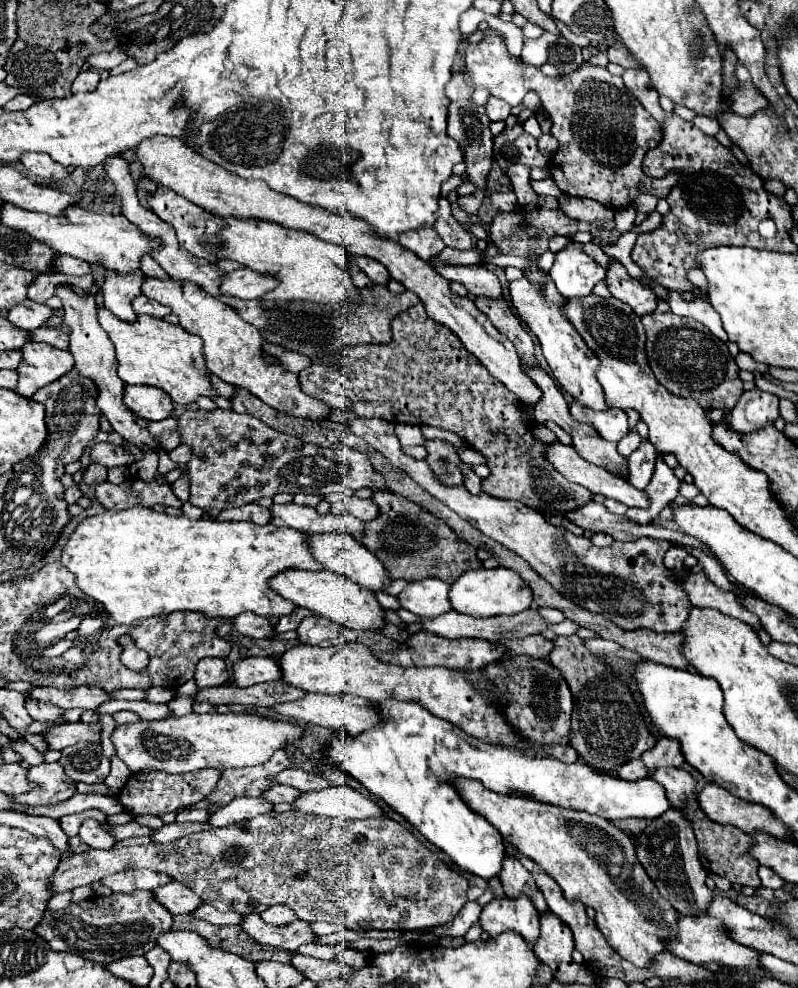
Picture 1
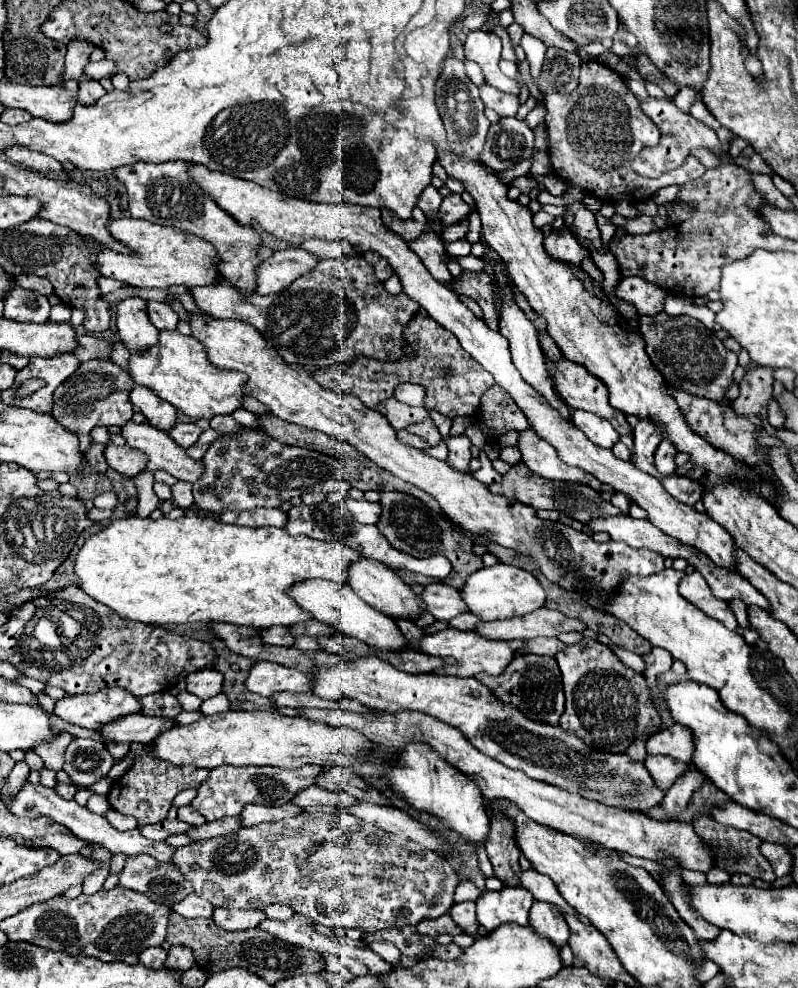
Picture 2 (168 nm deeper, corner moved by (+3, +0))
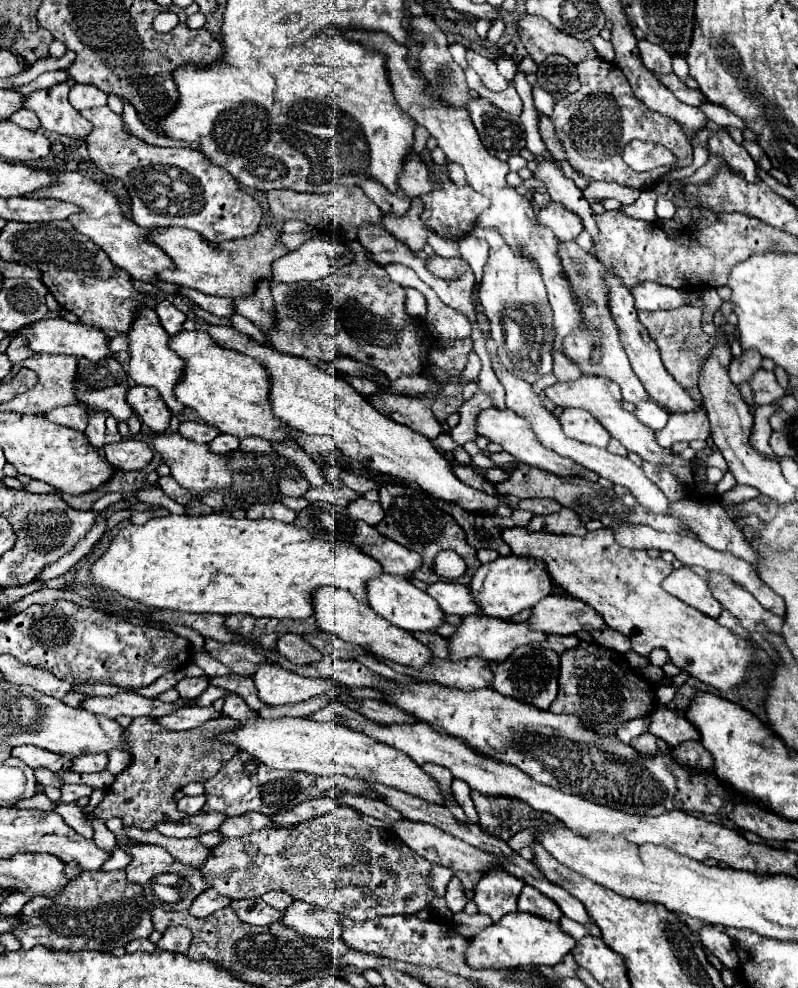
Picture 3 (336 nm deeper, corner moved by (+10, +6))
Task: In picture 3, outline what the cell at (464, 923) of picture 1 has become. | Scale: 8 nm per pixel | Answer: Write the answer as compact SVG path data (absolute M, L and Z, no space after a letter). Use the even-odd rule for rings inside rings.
M454 876L452 880L450 880L450 884L448 884L448 892L446 892L446 902L448 902L448 908L456 914L456 912L462 912L464 910L464 906L466 906L466 902L468 902L468 898L466 898L466 894L464 894L464 886L462 886L462 882Z

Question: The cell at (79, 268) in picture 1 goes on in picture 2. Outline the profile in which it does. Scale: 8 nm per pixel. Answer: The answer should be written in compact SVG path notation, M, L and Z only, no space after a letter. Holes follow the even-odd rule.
M105 276L97 278L97 284L99 284L99 288L101 288L101 292L103 292L103 294L107 294L107 292L115 292L117 288L127 286L127 284L121 284L121 282L119 280L115 280L115 278L105 278Z

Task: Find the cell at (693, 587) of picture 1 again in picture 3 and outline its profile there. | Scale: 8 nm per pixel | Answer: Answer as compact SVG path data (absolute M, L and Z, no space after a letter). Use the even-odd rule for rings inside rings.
M682 566L678 570L672 570L666 576L662 588L668 594L680 598L682 602L694 606L696 610L704 612L706 616L716 618L722 612L722 606L720 606L718 600L712 598L710 590L708 590L708 584L700 576L696 576L690 568L686 568L686 566Z

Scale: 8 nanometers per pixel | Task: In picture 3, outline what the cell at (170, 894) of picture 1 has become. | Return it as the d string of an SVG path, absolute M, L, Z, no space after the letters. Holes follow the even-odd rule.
M210 888L210 890L202 892L202 894L194 900L194 904L190 906L188 912L190 912L192 916L206 918L206 916L210 916L210 914L214 914L216 910L222 910L222 908L226 908L226 906L230 906L230 900L228 900L226 896L220 896L214 888Z

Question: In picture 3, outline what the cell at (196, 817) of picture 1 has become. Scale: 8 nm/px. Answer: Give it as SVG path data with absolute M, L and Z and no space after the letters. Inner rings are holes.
M184 796L182 800L178 800L178 808L182 812L188 812L192 816L192 814L196 814L196 812L202 810L204 802L206 802L204 796Z

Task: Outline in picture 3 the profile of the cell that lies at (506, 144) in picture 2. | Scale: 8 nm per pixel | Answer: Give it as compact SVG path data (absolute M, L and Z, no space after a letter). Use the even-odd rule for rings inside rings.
M472 98L468 102L470 118L482 138L486 150L500 160L508 160L526 146L524 126L518 116L506 114L484 98Z

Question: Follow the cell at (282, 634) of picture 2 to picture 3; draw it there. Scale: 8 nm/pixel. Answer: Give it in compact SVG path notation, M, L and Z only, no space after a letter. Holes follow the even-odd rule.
M284 634L284 636L280 636L280 640L278 640L278 652L288 662L298 664L298 666L308 666L308 664L320 662L320 658L322 658L322 654L316 648L312 648L298 634Z

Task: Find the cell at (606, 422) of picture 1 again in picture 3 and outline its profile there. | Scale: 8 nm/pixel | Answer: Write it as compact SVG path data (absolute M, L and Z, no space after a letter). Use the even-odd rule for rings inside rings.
M566 408L562 410L562 416L558 414L562 432L570 436L572 440L580 440L582 444L594 444L598 448L606 448L610 434L602 428L600 422L592 414L580 408Z

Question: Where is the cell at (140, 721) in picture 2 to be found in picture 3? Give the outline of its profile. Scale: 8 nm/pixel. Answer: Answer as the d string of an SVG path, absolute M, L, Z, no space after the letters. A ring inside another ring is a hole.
M186 706L186 708L180 708L176 710L174 714L170 716L164 716L160 718L160 724L164 728L170 728L170 730L190 730L190 728L198 728L202 726L204 722L212 720L212 718L218 718L222 716L220 710L214 710L212 706L210 708L198 708L198 706Z

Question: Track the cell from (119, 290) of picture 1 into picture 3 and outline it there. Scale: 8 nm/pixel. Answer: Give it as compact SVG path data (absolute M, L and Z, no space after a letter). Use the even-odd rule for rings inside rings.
M142 308L136 316L136 322L132 324L130 332L128 332L128 340L130 340L130 368L128 374L136 384L142 386L152 386L160 392L162 400L166 402L166 406L170 408L172 414L182 414L184 412L184 404L180 404L174 396L174 386L180 382L180 376L184 372L184 360L180 360L180 356L176 356L176 352L172 352L168 348L168 340L170 336L164 332L164 328L160 326L160 320L156 316L154 310L150 308Z

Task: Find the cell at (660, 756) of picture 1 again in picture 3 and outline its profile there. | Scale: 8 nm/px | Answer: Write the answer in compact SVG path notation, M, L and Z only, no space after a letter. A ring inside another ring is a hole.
M662 704L652 712L648 732L666 740L672 748L686 740L700 740L700 732L688 722L682 710L670 710Z

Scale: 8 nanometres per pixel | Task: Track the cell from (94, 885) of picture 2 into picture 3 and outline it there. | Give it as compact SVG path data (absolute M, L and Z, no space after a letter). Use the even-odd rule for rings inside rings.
M58 804L56 812L78 834L82 834L84 838L92 838L94 830L92 830L92 826L88 826L88 820L84 820L84 812L82 812L82 808L78 808L78 804Z

